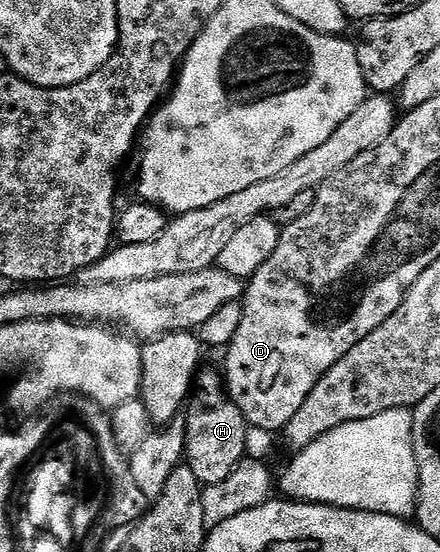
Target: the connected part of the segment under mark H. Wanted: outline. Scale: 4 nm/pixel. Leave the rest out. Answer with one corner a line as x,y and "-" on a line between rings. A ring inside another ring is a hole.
203,368
196,374
188,412
188,416
185,416
187,424
185,465
193,468
193,476
197,476
203,487
221,484
223,480
228,480
248,453
246,450
249,427
241,408
237,408
237,404
233,404
233,400
228,396
225,378
220,371
218,374
215,370

